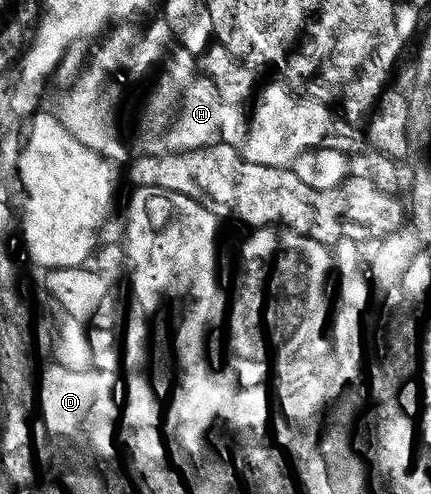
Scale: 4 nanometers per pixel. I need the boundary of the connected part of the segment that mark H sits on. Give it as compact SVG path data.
M156 17L153 23L145 27L135 27L134 24L132 21L117 22L103 36L104 44L97 51L95 48L96 65L92 69L92 87L96 91L69 90L69 95L58 110L59 118L70 131L87 147L99 151L101 155L113 161L128 161L138 155L169 155L209 147L215 143L235 144L240 141L236 139L244 139L248 135L247 150L259 163L292 167L304 154L305 158L317 149L333 147L339 151L355 153L366 143L365 132L355 122L341 117L329 104L294 93L293 88L280 81L259 88L254 99L256 108L252 111L252 124L248 127L248 119L243 111L245 108L228 103L220 96L218 89L200 70L197 56L177 41L176 34L163 18Z

